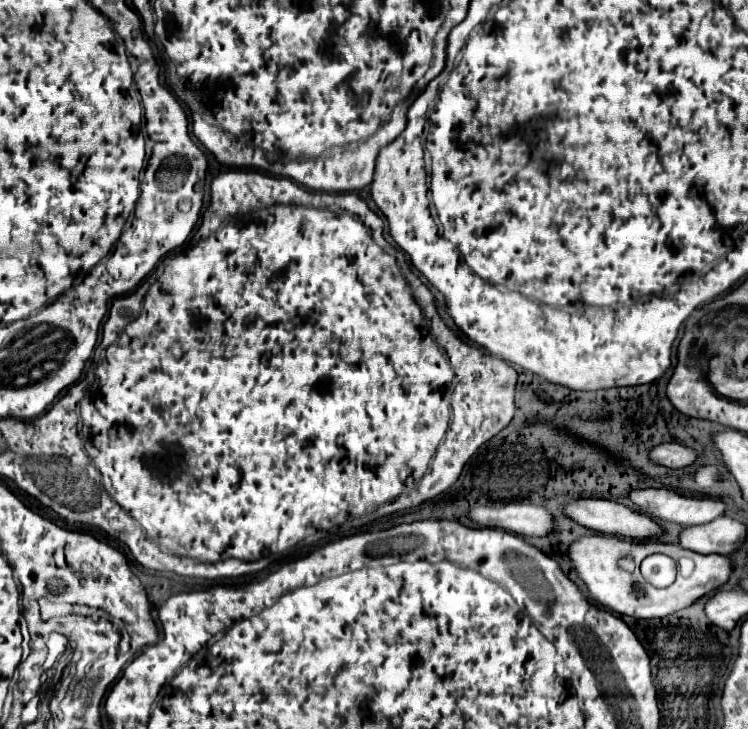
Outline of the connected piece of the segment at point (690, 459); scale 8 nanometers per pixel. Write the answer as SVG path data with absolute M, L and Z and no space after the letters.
M660 444L650 452L650 458L668 468L686 468L694 464L696 452L682 444Z

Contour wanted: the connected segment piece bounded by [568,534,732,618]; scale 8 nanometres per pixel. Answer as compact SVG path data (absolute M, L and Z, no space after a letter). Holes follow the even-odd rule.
M584 536L580 540L576 540L570 550L570 560L578 572L578 576L586 582L590 596L600 602L602 606L618 612L618 614L626 614L626 616L634 616L634 618L664 618L670 616L690 604L694 604L698 598L710 594L712 590L720 588L722 584L728 582L730 572L732 572L732 562L728 556L722 554L696 554L692 550L684 550L682 546L676 544L664 544L664 542L632 542L632 540L624 540L618 536ZM648 554L666 554L672 560L680 560L682 556L692 558L696 562L696 568L692 572L692 576L684 578L678 576L674 580L674 584L670 584L668 588L654 588L650 586L642 574L640 574L640 562L648 556ZM624 562L636 562L636 568L624 566Z

